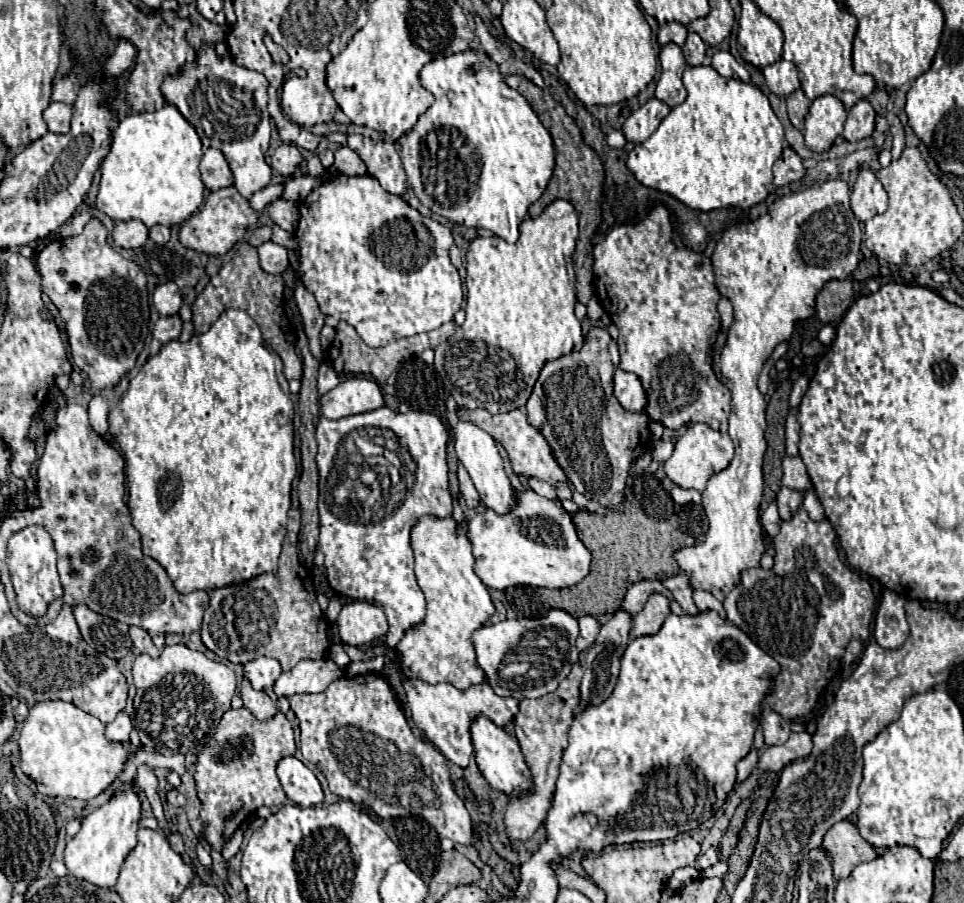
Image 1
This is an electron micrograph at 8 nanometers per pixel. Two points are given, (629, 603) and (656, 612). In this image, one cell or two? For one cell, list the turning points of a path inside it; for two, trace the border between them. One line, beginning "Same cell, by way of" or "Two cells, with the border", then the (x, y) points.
Two cells, with the border (633, 616), (643, 609), (647, 599), (655, 593), (660, 593), (662, 596), (667, 597), (670, 602)

